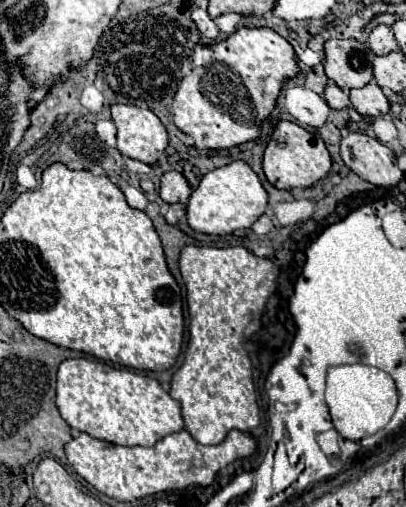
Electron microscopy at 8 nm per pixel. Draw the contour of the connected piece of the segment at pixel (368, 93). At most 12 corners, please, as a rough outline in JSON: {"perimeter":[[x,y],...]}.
{"perimeter":[[374,82],[350,90],[350,102],[362,116],[384,116],[390,102]]}

